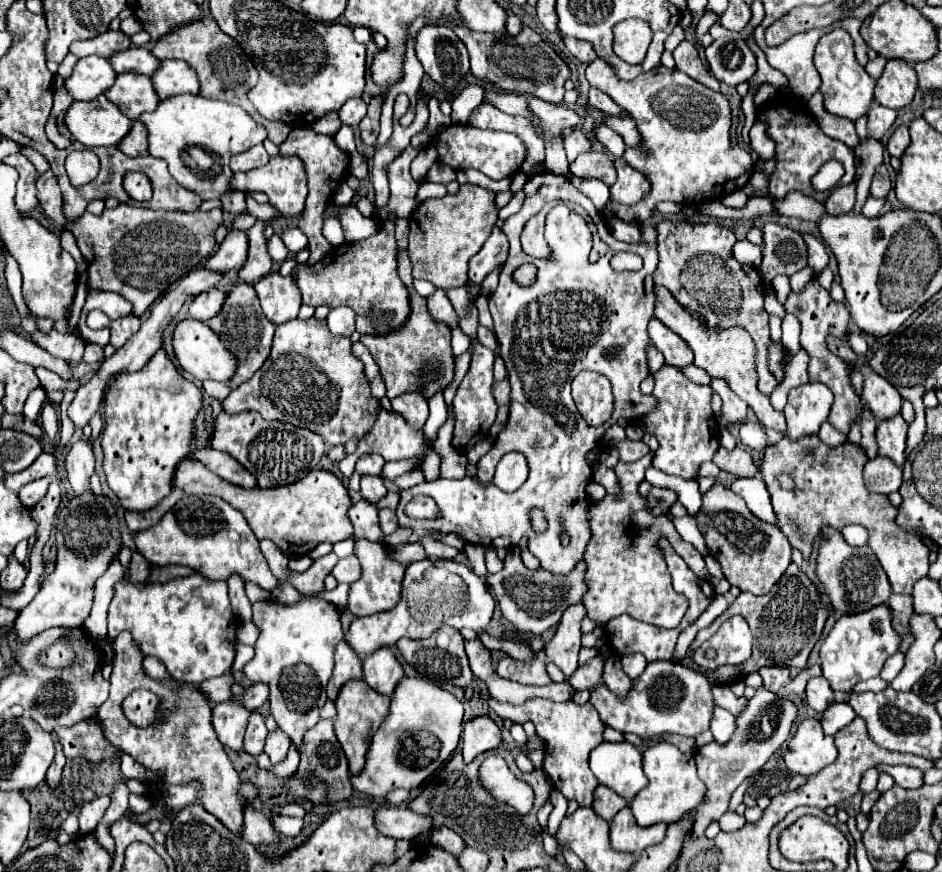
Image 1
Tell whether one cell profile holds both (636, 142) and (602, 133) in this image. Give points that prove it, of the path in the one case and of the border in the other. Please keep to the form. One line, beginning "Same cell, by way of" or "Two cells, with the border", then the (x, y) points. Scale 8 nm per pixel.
Two cells, with the border (603, 123), (606, 126), (609, 126), (612, 130), (615, 130), (621, 136), (621, 141), (624, 141), (624, 144), (626, 145), (627, 149)

